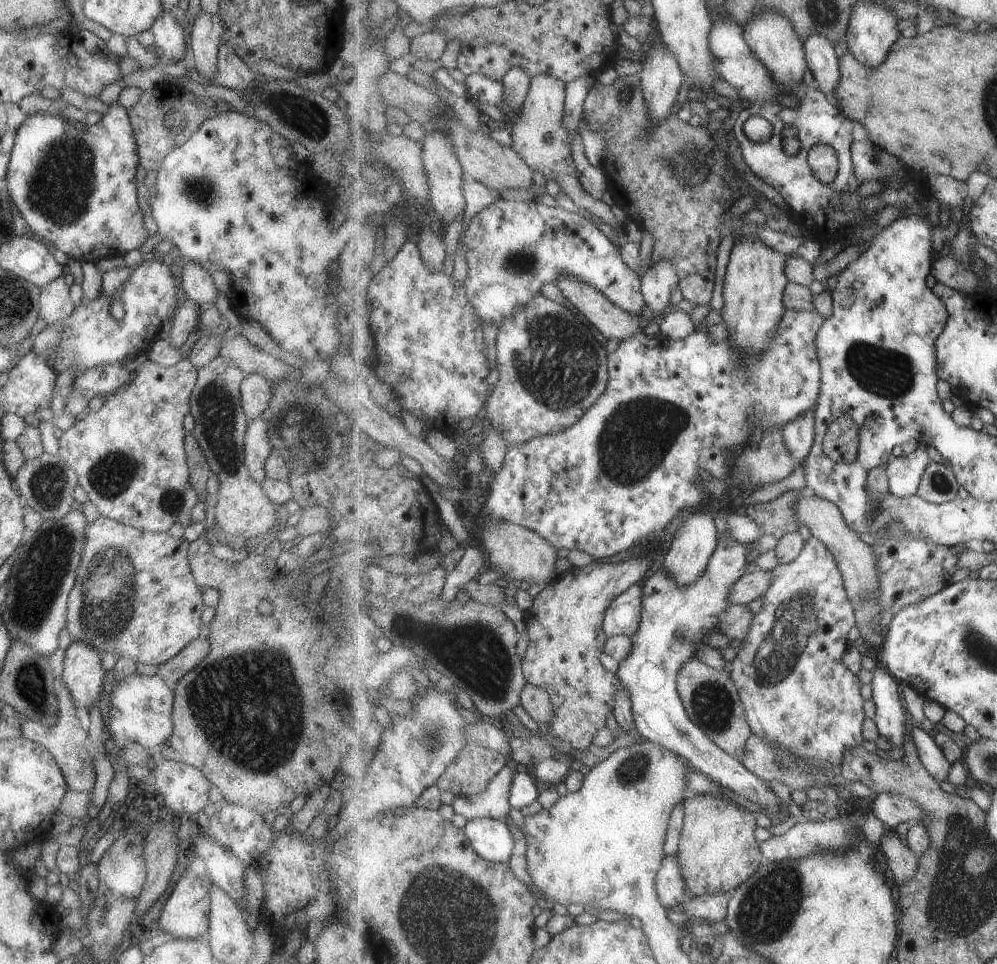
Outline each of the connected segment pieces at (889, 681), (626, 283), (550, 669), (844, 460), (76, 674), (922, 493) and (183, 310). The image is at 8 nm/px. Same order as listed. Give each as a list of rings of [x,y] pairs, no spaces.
[[[876,668],[876,678],[872,684],[873,698],[877,704],[877,715],[874,719],[879,732],[884,735],[895,748],[904,751],[906,742],[906,724],[909,712],[899,679],[884,668]]]
[[[500,199],[480,212],[468,230],[462,234],[463,250],[469,262],[466,280],[470,300],[482,320],[492,322],[499,328],[506,318],[514,316],[542,294],[542,288],[550,282],[558,283],[562,276],[580,278],[586,284],[598,287],[612,302],[628,312],[641,316],[644,306],[649,306],[643,292],[643,278],[630,268],[621,247],[614,244],[598,225],[579,213],[563,207],[551,207],[536,201],[509,201]]]
[[[630,558],[617,562],[594,562],[582,570],[578,570],[578,578],[568,586],[566,576],[570,576],[571,569],[564,576],[560,577],[554,584],[549,584],[534,600],[534,605],[526,618],[526,627],[530,637],[529,648],[523,659],[523,667],[526,678],[530,684],[545,688],[550,692],[557,710],[555,724],[551,729],[547,727],[542,730],[550,731],[560,739],[571,743],[577,749],[584,750],[592,746],[594,736],[598,731],[608,726],[610,714],[615,714],[618,700],[618,692],[622,690],[621,676],[616,672],[610,672],[602,664],[602,654],[605,652],[609,642],[609,633],[605,629],[606,612],[614,604],[621,594],[624,594],[636,583],[648,574],[652,558]]]
[[[846,416],[838,418],[830,426],[830,432],[824,443],[826,452],[832,460],[839,464],[848,464],[858,460],[861,440],[860,424],[854,418]]]
[[[72,640],[65,649],[62,678],[78,708],[90,708],[102,694],[105,670],[101,655],[82,640]]]
[[[933,462],[923,476],[918,496],[930,503],[944,504],[959,497],[960,485],[953,467]]]
[[[186,295],[186,300],[175,311],[172,321],[172,329],[165,339],[180,350],[184,342],[188,340],[188,335],[200,327],[200,314],[204,308],[196,304],[192,298]]]

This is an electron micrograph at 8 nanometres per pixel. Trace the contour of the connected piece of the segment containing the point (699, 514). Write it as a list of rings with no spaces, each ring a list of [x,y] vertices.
[[[698,510],[688,516],[684,524],[677,530],[671,549],[663,561],[663,566],[670,572],[670,576],[678,578],[678,584],[692,586],[696,584],[708,570],[712,557],[718,546],[718,528],[716,528],[716,514]]]

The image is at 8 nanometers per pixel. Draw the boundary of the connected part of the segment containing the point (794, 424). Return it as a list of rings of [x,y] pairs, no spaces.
[[[817,409],[806,412],[804,416],[798,416],[785,426],[786,444],[790,446],[790,452],[798,460],[807,459],[817,439]]]

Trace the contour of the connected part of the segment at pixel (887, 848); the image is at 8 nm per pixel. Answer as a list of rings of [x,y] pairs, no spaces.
[[[887,830],[880,844],[879,854],[883,858],[885,866],[893,871],[896,882],[908,883],[918,874],[920,856],[895,830]]]

